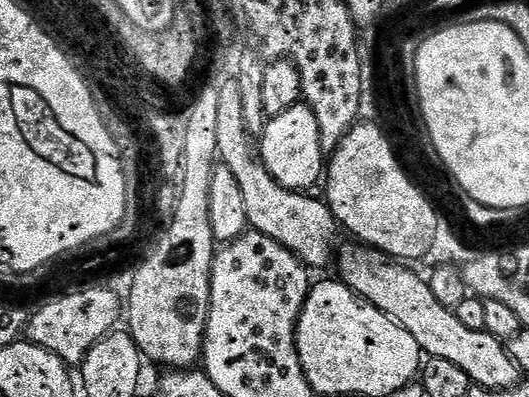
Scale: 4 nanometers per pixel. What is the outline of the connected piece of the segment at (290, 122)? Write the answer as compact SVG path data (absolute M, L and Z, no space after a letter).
M300 102L289 106L281 114L270 117L257 140L258 159L273 174L281 186L294 192L307 192L325 176L325 153L321 146L321 130L317 126L317 114L311 105Z

